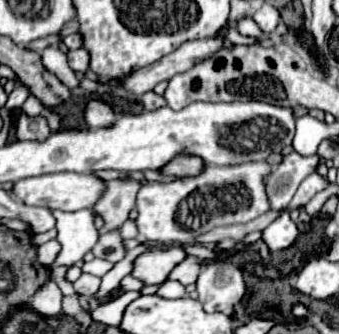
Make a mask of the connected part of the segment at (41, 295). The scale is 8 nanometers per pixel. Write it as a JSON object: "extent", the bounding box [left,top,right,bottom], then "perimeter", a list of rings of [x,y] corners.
{"extent":[30,280,62,318],"perimeter":[[[48,280],[44,286],[40,286],[40,290],[32,296],[30,308],[44,318],[54,318],[62,312],[62,292],[54,280]]]}

